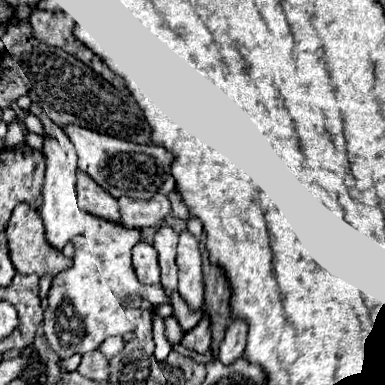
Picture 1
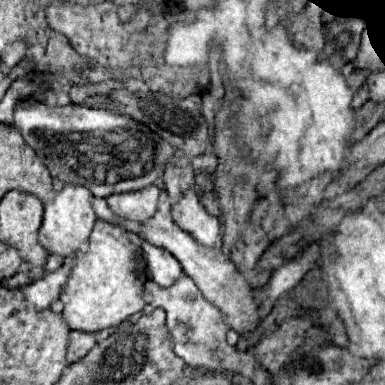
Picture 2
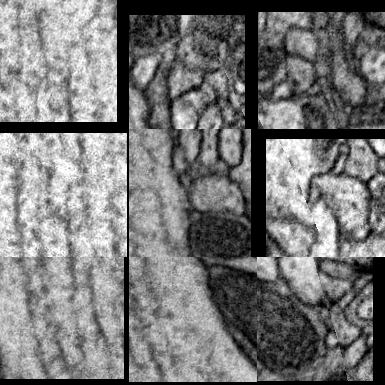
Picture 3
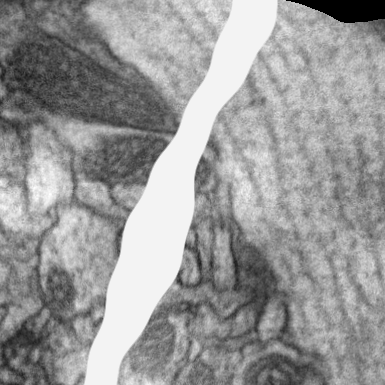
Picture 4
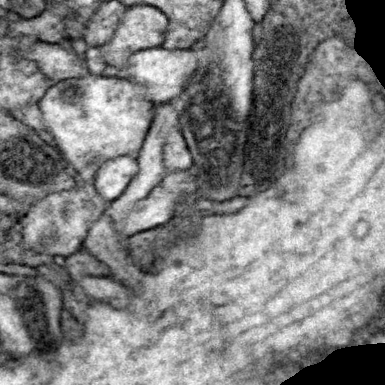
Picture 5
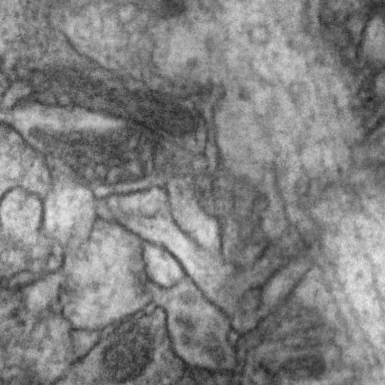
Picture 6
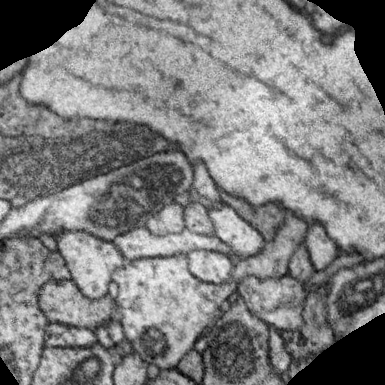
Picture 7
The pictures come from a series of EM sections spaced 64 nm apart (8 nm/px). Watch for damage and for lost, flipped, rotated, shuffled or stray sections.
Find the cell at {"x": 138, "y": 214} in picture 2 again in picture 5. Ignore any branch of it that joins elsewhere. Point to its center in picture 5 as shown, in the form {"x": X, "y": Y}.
{"x": 176, "y": 155}

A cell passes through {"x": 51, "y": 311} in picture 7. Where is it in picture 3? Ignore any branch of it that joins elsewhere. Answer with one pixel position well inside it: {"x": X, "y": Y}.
{"x": 345, "y": 196}

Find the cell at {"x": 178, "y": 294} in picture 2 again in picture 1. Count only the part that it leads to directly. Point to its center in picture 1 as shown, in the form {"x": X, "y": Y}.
{"x": 173, "y": 329}

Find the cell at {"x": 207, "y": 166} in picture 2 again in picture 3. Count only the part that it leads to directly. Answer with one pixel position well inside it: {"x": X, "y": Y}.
{"x": 231, "y": 241}

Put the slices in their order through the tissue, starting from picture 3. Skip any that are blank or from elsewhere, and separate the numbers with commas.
3, 1, 4, 7, 5, 6, 2

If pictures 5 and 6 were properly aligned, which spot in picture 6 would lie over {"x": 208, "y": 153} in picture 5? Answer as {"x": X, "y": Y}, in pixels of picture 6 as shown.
{"x": 157, "y": 170}

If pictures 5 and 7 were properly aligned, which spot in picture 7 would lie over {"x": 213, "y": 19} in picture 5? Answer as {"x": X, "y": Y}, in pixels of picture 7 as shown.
{"x": 26, "y": 244}

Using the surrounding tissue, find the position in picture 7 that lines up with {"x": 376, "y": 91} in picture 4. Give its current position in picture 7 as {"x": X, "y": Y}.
{"x": 267, "y": 11}

